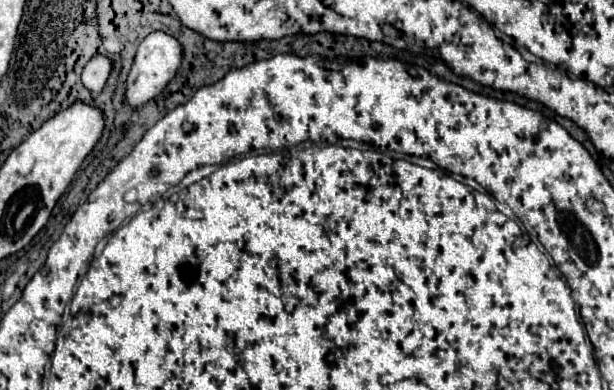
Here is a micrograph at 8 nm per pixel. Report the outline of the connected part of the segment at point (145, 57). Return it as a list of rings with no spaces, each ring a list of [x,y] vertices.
[[[152,32],[150,36],[146,36],[138,46],[134,64],[132,64],[130,74],[128,74],[124,102],[128,106],[140,110],[146,102],[156,98],[166,88],[166,84],[174,78],[174,74],[176,74],[176,70],[180,66],[180,60],[182,60],[182,48],[180,48],[176,38],[172,38],[172,36],[164,34],[164,32]]]

